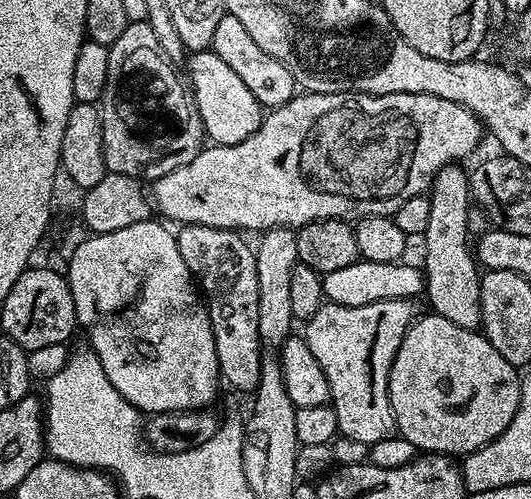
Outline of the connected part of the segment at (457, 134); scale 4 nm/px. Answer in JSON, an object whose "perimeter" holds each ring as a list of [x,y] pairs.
{"perimeter":[[[304,92],[297,94],[283,104],[281,108],[271,109],[261,119],[258,130],[254,134],[250,134],[250,138],[246,138],[237,144],[218,144],[215,146],[205,146],[201,148],[193,160],[186,162],[182,166],[178,166],[178,170],[170,170],[170,174],[166,174],[162,178],[151,181],[150,184],[150,199],[154,205],[155,211],[159,213],[165,221],[173,222],[177,220],[177,225],[183,226],[186,224],[201,224],[202,226],[214,226],[215,228],[231,228],[233,230],[243,230],[245,233],[253,232],[259,234],[268,228],[291,228],[299,230],[305,224],[313,224],[316,221],[324,220],[343,220],[347,222],[355,222],[361,220],[364,216],[391,216],[392,213],[398,210],[398,206],[402,206],[402,202],[406,202],[406,198],[414,198],[415,196],[423,196],[432,187],[432,180],[438,174],[438,170],[442,170],[447,164],[454,164],[463,161],[463,156],[468,156],[480,144],[480,132],[482,133],[482,125],[480,119],[470,110],[466,110],[462,106],[458,106],[458,102],[446,102],[446,98],[434,98],[430,94],[366,94],[365,92]]]}

